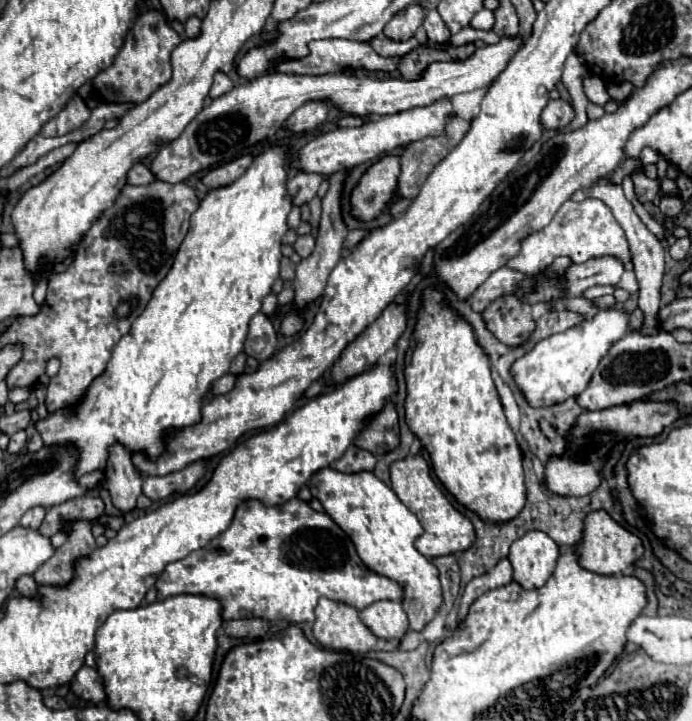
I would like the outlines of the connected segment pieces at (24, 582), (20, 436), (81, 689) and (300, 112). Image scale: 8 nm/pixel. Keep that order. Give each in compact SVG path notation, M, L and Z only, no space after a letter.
M23 576L17 580L17 592L27 598L39 598L39 588L33 580L33 576Z
M19 430L19 432L15 432L15 434L11 436L11 442L9 442L7 452L19 454L19 452L25 448L25 444L27 444L27 434L25 434L25 430Z
M89 666L79 668L79 672L71 680L71 690L75 696L79 696L91 704L103 704L105 702L103 680L95 668L89 668Z
M307 102L301 108L297 108L291 114L291 118L287 118L285 128L295 134L315 130L327 118L327 112L329 112L329 108L325 102Z

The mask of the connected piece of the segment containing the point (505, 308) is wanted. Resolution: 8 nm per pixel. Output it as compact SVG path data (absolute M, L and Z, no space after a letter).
M501 296L483 312L487 328L507 346L521 346L535 330L531 306L517 296Z

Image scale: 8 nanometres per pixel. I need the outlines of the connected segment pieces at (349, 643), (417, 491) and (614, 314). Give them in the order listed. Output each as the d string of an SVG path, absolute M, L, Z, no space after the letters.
M321 598L315 608L315 640L327 650L369 652L375 648L375 634L359 620L359 610L343 602Z
M421 454L407 456L407 458L397 460L397 462L391 464L391 482L393 482L391 488L393 488L393 492L419 518L419 522L423 526L423 534L417 538L415 548L427 558L463 552L463 550L471 548L473 542L475 542L473 524L467 516L463 516L449 502L447 494L435 484L435 480L431 478L429 472L431 472L431 468L429 468L427 460Z
M617 308L599 310L591 320L583 320L561 334L553 334L541 340L539 344L535 344L535 348L529 354L519 358L513 364L515 384L525 394L527 402L535 408L565 402L567 398L573 398L587 388L601 358L607 356L607 350L619 338L623 338L627 330L629 330L627 312L617 310Z

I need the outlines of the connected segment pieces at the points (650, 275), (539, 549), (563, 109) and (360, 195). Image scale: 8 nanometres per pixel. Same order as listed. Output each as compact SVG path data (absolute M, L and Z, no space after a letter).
M599 178L589 188L589 196L603 200L611 208L615 220L625 230L627 240L629 240L629 250L631 250L631 256L633 256L633 264L635 264L635 274L637 274L637 280L639 280L639 308L643 312L641 334L659 334L661 332L661 320L659 320L659 288L661 288L661 278L663 278L663 268L665 268L663 244L641 222L641 218L633 210L633 204L625 198L621 184L619 186L611 186L611 182L607 182L607 178Z
M531 530L511 544L509 560L513 564L513 580L523 588L539 588L553 574L559 558L557 544L539 530Z
M549 100L541 112L541 126L545 130L559 130L565 128L575 118L573 106L565 100Z
M387 154L373 166L369 166L351 192L351 214L361 222L377 218L383 212L383 206L391 202L397 178L399 178L397 156Z

